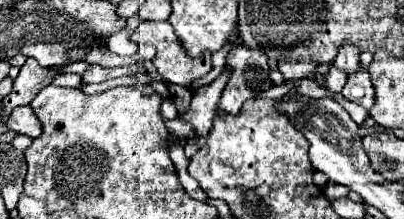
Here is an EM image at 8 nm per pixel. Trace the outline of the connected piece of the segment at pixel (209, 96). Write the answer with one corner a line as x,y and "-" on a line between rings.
223,71
213,83
201,87
197,91
199,97
195,95
189,109
179,115
179,119
191,123
197,137
205,137
209,127
213,125
213,113
217,111
217,103
219,103
221,91
225,87
225,81
227,81
227,71

